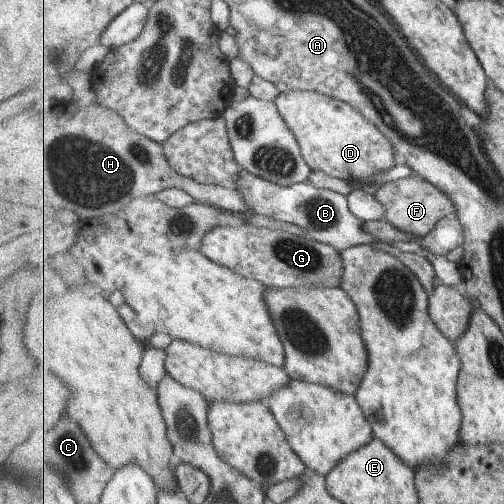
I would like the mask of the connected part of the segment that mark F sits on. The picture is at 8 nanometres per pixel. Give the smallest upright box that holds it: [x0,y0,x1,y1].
[377,174,457,237]

